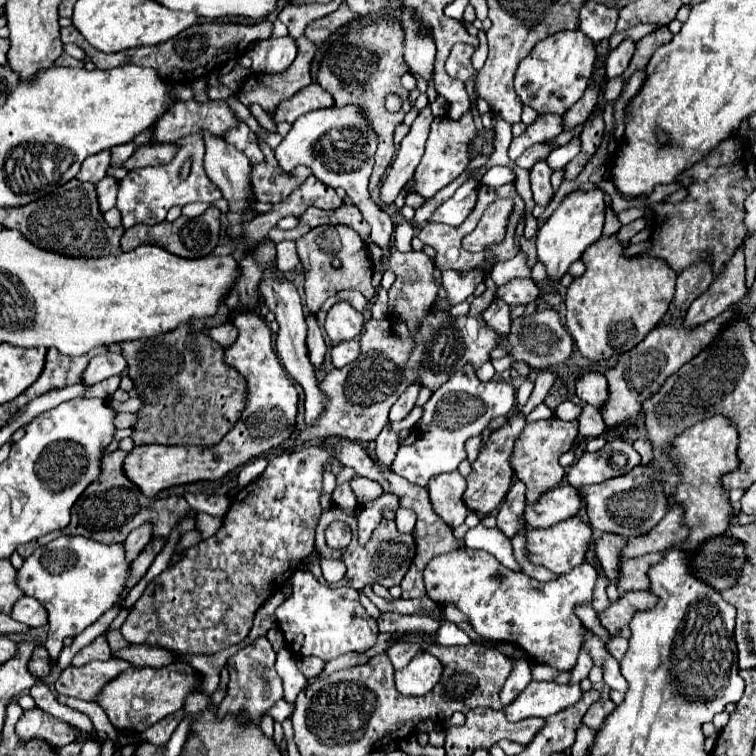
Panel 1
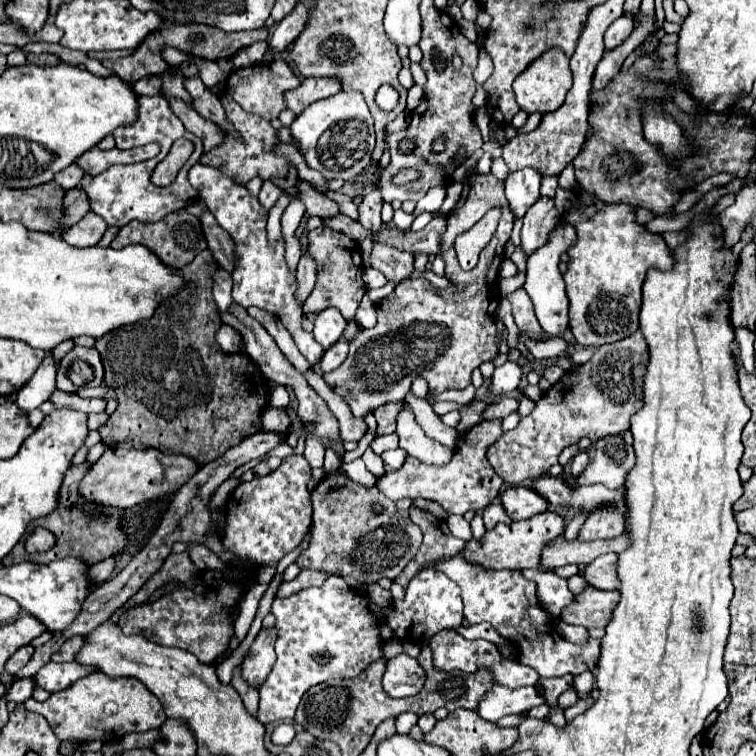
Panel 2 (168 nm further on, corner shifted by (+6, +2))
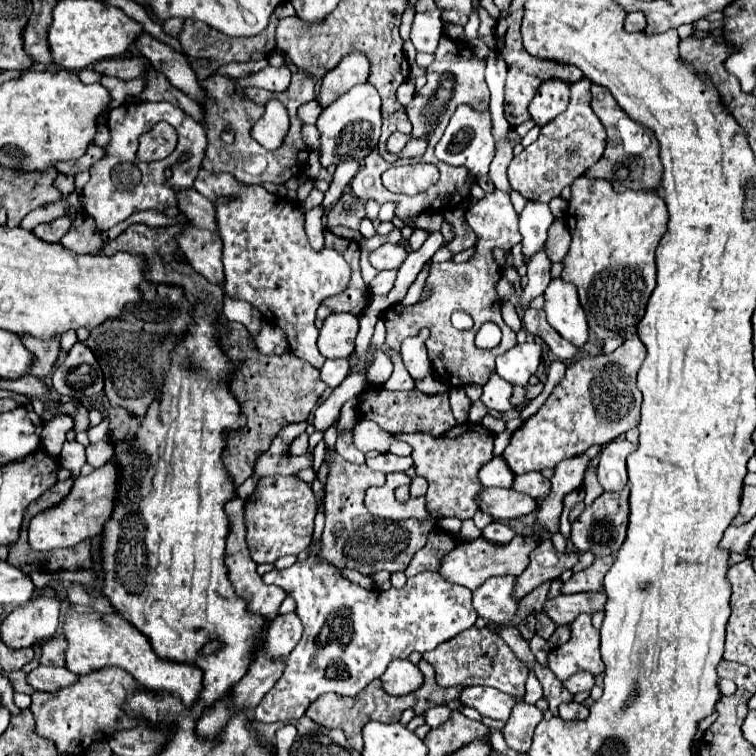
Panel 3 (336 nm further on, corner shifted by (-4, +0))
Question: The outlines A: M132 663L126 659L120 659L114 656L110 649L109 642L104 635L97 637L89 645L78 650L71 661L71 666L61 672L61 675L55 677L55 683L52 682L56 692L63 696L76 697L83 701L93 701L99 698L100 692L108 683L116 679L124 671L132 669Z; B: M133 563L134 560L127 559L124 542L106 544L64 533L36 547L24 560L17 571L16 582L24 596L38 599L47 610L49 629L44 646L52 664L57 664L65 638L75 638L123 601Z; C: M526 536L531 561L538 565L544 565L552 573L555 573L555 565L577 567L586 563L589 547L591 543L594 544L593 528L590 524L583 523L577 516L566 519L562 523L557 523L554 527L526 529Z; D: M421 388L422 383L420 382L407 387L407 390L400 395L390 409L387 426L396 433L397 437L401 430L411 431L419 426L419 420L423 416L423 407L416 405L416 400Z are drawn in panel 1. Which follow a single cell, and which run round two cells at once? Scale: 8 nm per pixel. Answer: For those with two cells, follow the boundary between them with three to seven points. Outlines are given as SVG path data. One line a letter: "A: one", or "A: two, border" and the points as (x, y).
A: two, border (113, 656), (106, 660), (91, 660), (81, 666), (71, 666)
B: one
C: one
D: two, border (415, 404), (402, 419), (396, 421), (389, 420)

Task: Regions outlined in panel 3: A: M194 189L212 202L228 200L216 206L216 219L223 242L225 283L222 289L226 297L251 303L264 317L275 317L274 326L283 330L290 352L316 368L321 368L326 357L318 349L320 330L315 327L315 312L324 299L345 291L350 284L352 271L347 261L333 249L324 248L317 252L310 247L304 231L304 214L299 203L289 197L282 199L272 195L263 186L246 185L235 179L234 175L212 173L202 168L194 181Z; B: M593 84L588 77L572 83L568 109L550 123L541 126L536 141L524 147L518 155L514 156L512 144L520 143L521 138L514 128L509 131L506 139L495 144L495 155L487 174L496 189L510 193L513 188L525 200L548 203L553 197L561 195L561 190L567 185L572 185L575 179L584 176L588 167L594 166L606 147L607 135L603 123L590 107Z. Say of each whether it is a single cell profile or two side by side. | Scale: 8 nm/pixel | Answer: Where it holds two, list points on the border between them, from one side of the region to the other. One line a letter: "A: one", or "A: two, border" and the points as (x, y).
A: one
B: two, border (513, 155), (506, 170), (511, 188)

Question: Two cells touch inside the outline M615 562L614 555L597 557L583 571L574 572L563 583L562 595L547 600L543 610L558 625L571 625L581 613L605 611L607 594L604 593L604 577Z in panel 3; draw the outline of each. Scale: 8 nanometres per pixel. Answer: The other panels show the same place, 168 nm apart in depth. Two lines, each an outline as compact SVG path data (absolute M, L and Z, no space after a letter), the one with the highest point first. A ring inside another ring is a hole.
M614 555L595 558L590 567L574 572L573 576L563 583L562 594L604 591L604 577L613 562Z
M604 591L562 594L556 599L547 600L543 610L558 625L571 625L581 613L605 611L607 594Z

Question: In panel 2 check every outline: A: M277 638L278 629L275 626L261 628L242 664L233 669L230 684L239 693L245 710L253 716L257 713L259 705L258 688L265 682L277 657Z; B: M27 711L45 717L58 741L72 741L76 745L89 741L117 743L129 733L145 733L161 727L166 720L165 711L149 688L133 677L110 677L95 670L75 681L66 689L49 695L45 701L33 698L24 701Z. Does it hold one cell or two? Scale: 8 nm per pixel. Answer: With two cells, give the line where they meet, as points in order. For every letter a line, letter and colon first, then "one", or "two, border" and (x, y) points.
A: two, border (242, 664), (242, 678), (257, 688)
B: one

